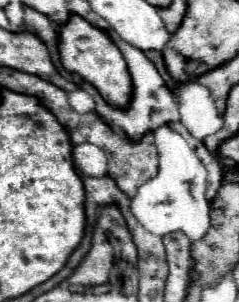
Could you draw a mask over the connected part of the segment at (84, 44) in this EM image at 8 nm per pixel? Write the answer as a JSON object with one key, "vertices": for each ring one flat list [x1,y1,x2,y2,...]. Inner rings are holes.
{"vertices":[[72,16,70,24,64,24,60,32,60,58,68,72,80,74,86,82,90,82,100,92,100,96,108,104,118,104,120,110,126,110,132,98,130,72,126,68,126,60,122,58,118,46,106,36,106,32,94,28,80,16]]}

